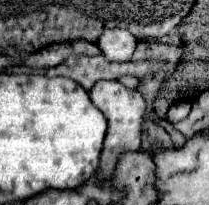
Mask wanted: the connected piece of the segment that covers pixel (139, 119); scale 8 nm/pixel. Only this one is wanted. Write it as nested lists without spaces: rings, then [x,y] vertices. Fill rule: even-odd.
[[[98,81],[90,91],[90,99],[108,119],[108,135],[104,139],[104,151],[102,151],[100,167],[96,173],[98,181],[108,181],[114,175],[114,165],[116,165],[116,159],[120,157],[120,153],[140,149],[142,123],[146,117],[146,99],[140,91],[128,89],[118,81]]]

